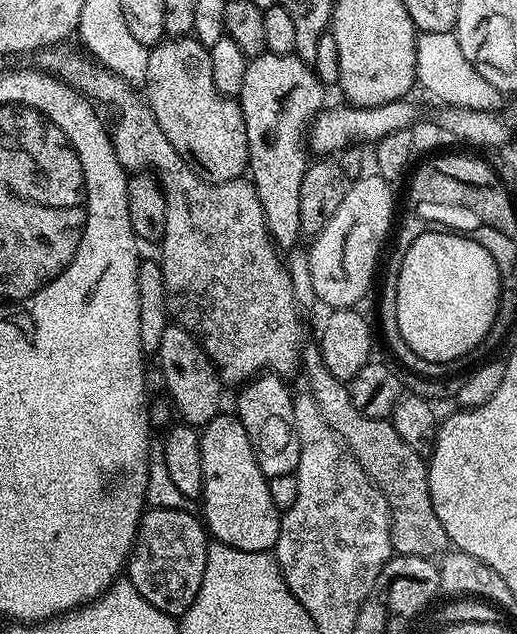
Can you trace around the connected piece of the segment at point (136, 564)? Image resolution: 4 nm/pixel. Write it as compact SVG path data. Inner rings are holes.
M150 506L138 523L138 533L124 572L132 586L136 586L156 610L180 618L188 606L196 602L196 594L200 594L209 549L205 523L193 511Z

